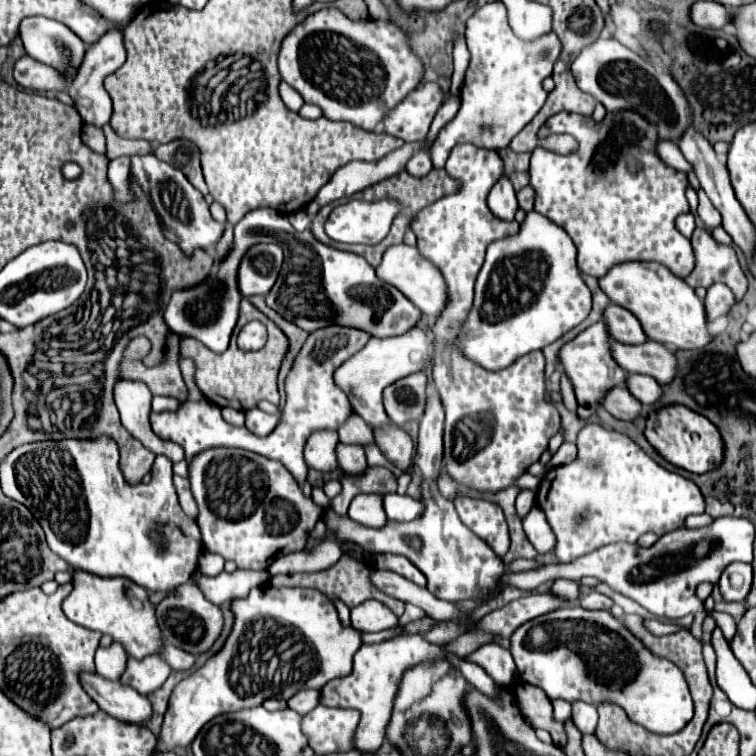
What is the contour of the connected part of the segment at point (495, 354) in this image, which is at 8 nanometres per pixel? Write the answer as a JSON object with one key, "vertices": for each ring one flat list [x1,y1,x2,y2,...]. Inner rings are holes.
{"vertices":[[535,211,527,213,515,237,493,241,487,247,487,257,475,283,475,303,461,325,455,349,481,365,487,371,501,371,519,357,543,349,557,341,563,333,577,327,591,311,591,291,581,279,577,267,577,249,565,231]]}

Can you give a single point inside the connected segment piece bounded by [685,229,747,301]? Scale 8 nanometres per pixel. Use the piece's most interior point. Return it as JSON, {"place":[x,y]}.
{"place":[715,262]}

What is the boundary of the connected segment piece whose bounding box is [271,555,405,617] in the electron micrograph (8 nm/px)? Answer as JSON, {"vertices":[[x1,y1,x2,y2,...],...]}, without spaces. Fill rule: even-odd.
{"vertices":[[343,555,333,567,319,571,319,573,291,573,291,575,275,575,271,577,271,585,281,589,281,587,315,587,317,591,321,591,323,595,327,595,331,601,341,599,349,609,361,605,367,599,375,599,381,601,383,605,387,605,397,617,401,617,401,613,405,611,405,603,381,593,373,583,371,583,371,567,351,555]]}

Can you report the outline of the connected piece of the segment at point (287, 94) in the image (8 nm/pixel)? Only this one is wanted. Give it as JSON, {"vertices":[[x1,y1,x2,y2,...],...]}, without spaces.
{"vertices":[[285,81,279,85,279,93,281,93,283,103,285,103,285,105,287,105,287,109,291,109,291,111,299,111,299,109,301,109,301,105,305,103,305,101,303,101,303,97,301,97,297,91,293,91,293,87,285,85]]}

